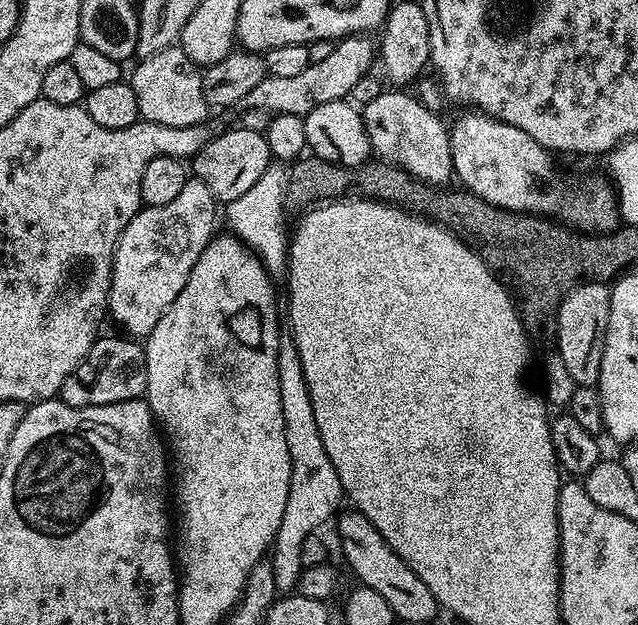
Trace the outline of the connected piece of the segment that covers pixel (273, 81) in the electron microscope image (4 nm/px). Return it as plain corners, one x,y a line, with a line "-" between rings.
352,35
337,41
331,56
321,62
309,62
298,76
274,76
268,74
244,97
243,109
266,108
266,112
273,114
309,114
318,104
330,104
341,101
351,95
358,82
369,73
371,64
376,58
375,45
365,35

